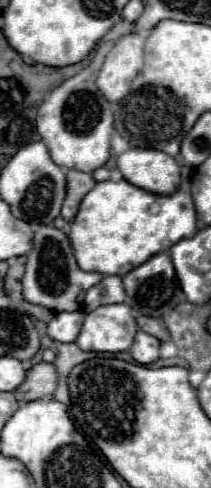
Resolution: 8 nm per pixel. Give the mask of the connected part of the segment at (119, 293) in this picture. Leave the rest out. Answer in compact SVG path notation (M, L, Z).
M116 275L104 277L98 285L90 287L84 299L84 311L90 313L100 305L110 305L110 303L122 303L126 299L126 291L122 287L122 279Z

